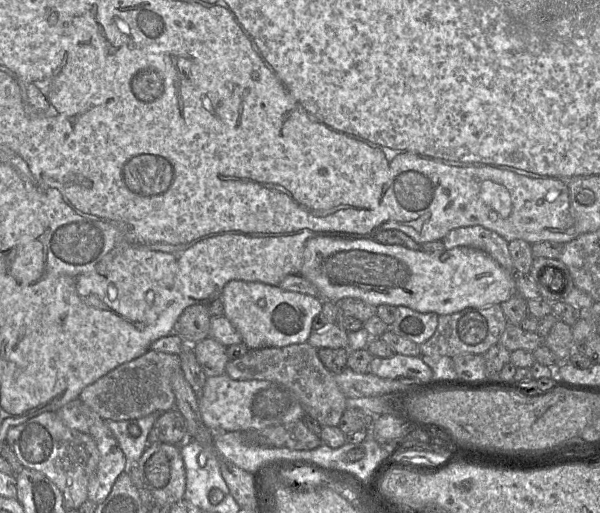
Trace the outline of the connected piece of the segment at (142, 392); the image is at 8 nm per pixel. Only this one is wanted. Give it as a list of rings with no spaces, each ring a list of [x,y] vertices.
[[[149,349],[140,357],[118,366],[85,387],[79,399],[103,420],[134,420],[154,412],[167,412],[176,409],[172,377],[178,371],[182,371],[178,354]]]

